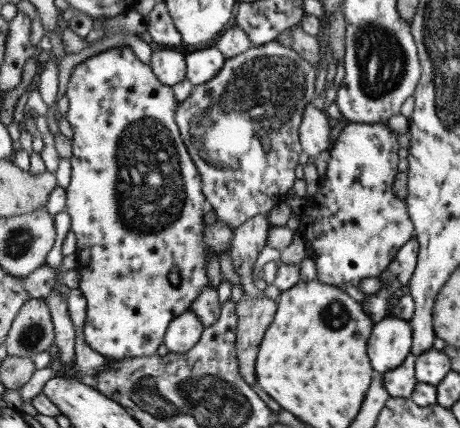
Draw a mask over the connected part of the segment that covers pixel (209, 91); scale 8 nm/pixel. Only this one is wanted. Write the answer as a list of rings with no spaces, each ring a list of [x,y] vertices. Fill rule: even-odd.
[[[274,40],[261,46],[254,46],[248,51],[244,51],[244,53],[236,55],[236,57],[227,59],[216,78],[208,81],[208,83],[195,84],[192,95],[185,102],[179,103],[179,110],[176,111],[176,121],[179,124],[183,140],[187,143],[188,152],[191,153],[192,159],[195,160],[195,164],[199,167],[200,175],[203,176],[203,190],[207,195],[207,201],[212,205],[216,217],[224,221],[224,223],[228,223],[228,227],[240,227],[248,219],[252,219],[256,215],[262,215],[262,213],[268,215],[276,205],[284,202],[287,194],[291,193],[292,185],[296,181],[296,167],[298,167],[300,155],[303,152],[298,129],[300,129],[300,123],[302,123],[302,115],[316,97],[318,77],[319,71],[310,61],[304,59],[292,47],[286,48]]]

